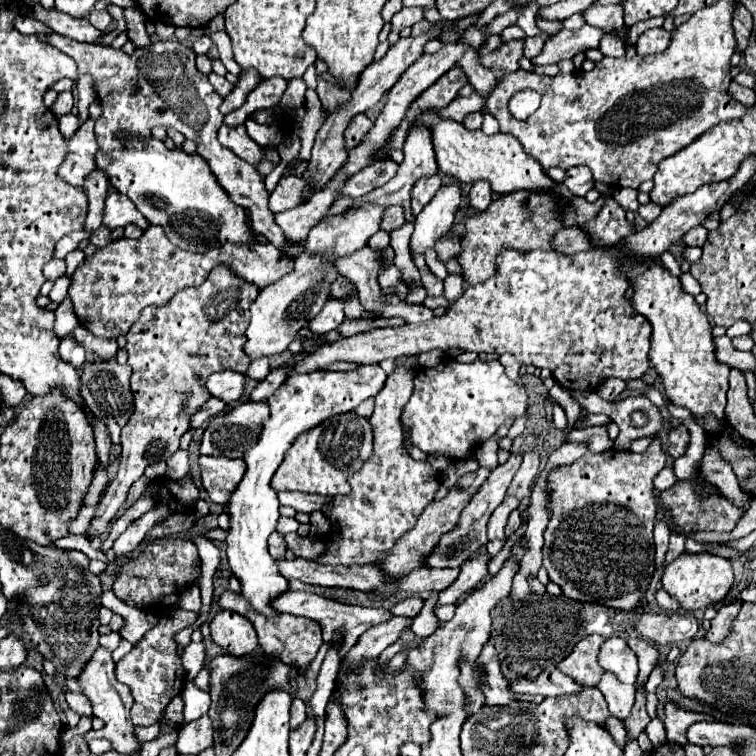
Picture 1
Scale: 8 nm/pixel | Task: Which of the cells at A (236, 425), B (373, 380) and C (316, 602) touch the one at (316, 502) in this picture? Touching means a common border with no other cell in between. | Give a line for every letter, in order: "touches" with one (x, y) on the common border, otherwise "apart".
A: apart
B: touches (278, 499)
C: apart

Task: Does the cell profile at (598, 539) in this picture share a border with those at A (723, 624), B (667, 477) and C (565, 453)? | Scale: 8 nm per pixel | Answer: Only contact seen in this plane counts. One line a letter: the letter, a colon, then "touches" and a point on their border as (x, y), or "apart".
A: apart
B: touches (655, 478)
C: touches (568, 463)

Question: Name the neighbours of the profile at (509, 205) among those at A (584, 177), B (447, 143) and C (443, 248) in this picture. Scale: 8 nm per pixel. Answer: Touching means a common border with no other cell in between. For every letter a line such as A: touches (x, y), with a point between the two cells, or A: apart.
A: touches (571, 192)
B: touches (533, 191)
C: touches (461, 246)

